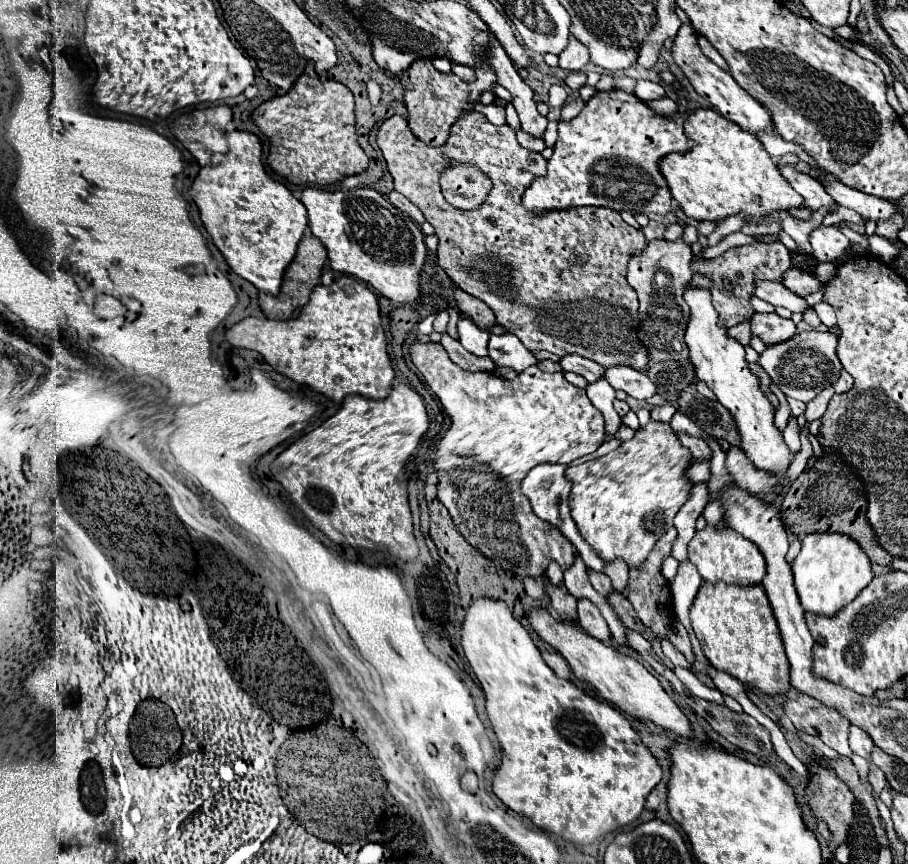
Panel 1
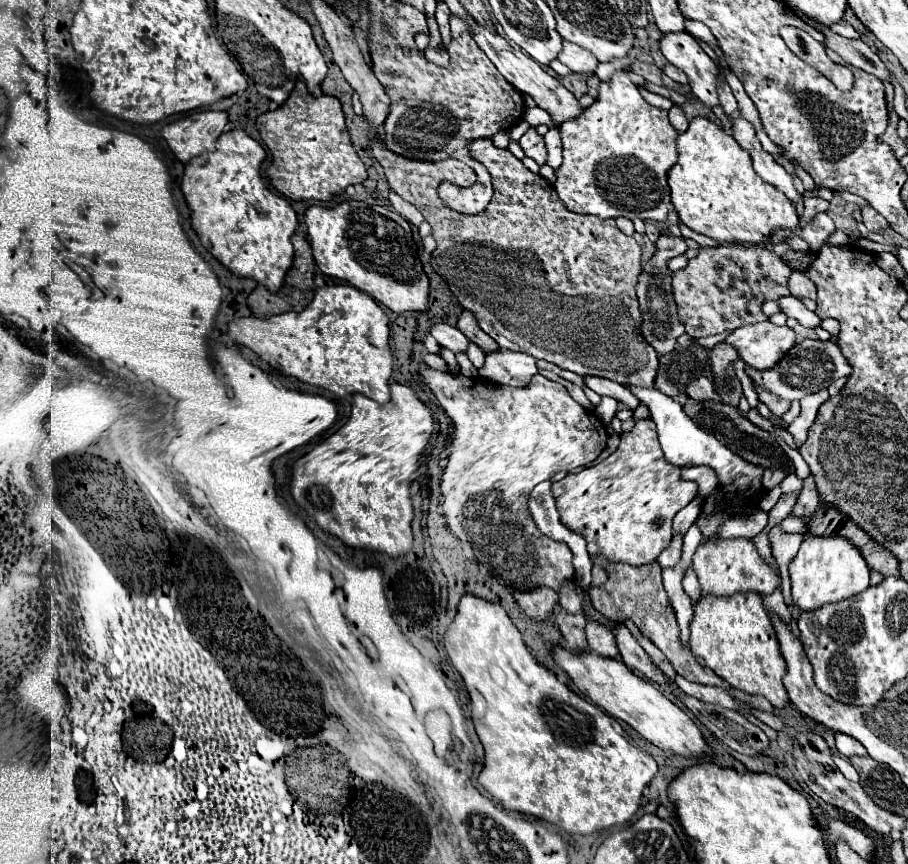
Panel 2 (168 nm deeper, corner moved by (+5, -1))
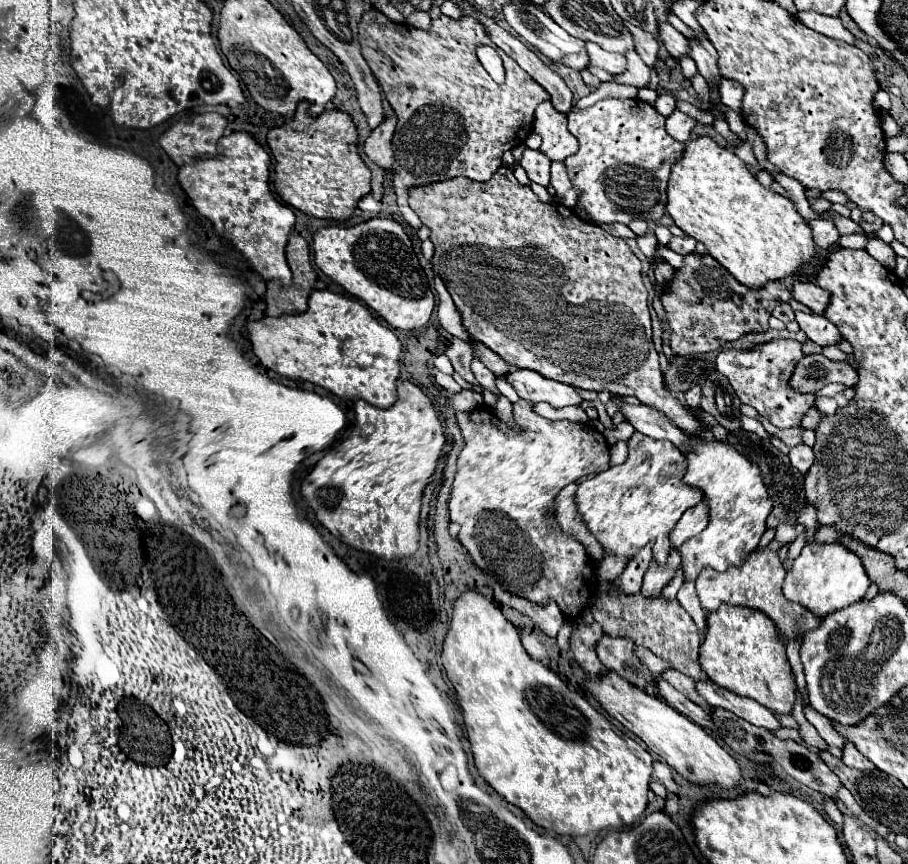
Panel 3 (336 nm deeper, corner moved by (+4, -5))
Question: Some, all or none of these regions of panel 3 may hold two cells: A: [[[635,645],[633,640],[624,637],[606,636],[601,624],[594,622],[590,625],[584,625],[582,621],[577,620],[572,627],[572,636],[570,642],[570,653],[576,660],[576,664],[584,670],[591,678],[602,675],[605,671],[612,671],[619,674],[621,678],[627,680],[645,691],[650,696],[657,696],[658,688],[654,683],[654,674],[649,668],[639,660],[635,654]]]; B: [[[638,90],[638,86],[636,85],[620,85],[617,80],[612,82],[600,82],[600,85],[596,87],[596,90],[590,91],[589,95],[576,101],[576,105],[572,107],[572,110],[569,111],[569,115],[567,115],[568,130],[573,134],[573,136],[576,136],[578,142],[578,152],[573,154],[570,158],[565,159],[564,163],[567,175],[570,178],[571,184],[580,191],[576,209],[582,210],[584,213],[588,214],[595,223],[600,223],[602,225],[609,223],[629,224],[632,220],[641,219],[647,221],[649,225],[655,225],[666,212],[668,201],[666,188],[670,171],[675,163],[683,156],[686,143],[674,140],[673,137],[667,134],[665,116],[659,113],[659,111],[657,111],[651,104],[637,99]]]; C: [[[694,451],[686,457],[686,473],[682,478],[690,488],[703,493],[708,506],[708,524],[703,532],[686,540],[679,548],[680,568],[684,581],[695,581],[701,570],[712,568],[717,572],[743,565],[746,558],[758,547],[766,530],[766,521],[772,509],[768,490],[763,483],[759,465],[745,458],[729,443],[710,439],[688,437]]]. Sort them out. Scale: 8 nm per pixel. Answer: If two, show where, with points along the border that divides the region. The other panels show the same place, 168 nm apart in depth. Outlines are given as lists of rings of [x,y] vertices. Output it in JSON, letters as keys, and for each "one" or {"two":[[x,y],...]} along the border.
{"A":{"two":[[604,634],[596,642],[594,649],[605,670]]},"B":{"two":[[636,99],[632,97],[610,96],[599,99],[583,109],[573,107]]},"C":"one"}

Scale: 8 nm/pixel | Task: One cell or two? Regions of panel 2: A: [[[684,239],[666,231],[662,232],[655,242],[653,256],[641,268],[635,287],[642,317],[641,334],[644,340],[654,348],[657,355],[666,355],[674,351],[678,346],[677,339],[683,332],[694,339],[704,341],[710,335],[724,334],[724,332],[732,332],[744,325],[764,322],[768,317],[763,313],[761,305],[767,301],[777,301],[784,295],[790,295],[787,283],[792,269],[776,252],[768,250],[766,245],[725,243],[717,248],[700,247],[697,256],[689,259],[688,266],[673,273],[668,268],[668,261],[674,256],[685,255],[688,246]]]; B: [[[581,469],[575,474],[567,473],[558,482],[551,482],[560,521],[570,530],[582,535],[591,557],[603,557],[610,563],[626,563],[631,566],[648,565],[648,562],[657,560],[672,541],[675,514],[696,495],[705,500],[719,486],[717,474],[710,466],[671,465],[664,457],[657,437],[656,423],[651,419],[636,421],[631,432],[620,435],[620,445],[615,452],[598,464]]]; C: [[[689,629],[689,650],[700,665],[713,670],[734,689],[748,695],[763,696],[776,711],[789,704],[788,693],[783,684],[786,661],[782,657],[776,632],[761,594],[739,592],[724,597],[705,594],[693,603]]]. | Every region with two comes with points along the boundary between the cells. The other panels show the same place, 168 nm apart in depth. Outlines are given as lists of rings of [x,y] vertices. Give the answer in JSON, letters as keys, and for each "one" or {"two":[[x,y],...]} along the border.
{"A":{"two":[[673,273],[671,277],[672,297],[685,331]]},"B":{"two":[[681,467],[680,473],[682,476],[691,479],[697,485],[697,494]]},"C":"one"}

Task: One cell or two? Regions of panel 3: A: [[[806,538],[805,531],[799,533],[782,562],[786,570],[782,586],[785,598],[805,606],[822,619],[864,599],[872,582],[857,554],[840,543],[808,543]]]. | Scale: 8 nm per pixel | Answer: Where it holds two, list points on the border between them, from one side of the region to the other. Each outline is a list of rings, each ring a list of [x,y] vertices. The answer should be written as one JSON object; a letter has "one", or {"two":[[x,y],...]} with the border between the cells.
{"A":{"two":[[808,543],[800,550],[798,556],[790,564],[788,571]]}}

